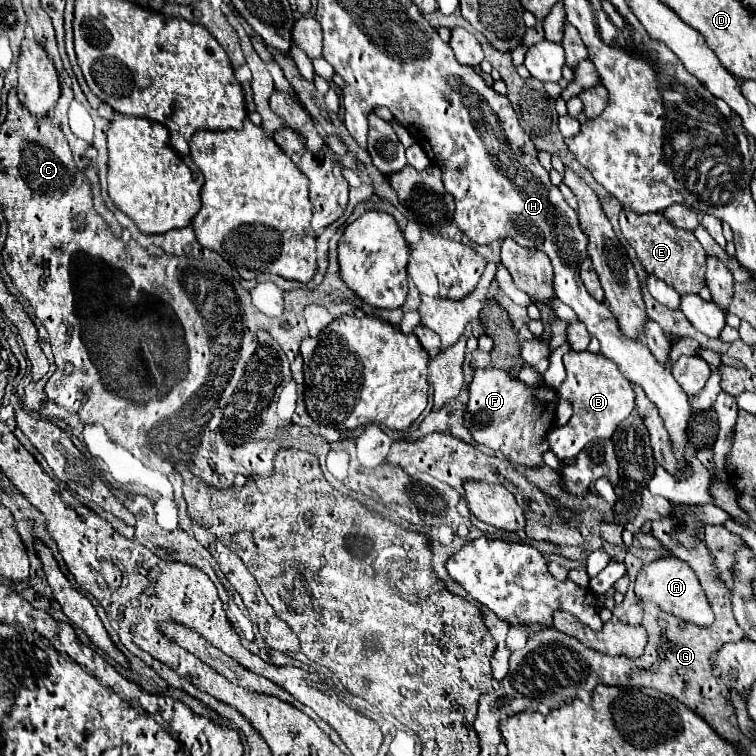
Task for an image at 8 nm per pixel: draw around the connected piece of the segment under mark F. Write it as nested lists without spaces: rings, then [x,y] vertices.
[[[476,369],[468,385],[470,401],[464,411],[464,425],[470,429],[476,443],[494,449],[508,461],[524,467],[542,467],[542,455],[550,449],[546,443],[548,431],[554,427],[558,395],[548,385],[528,387],[518,377],[510,377],[502,369]]]

